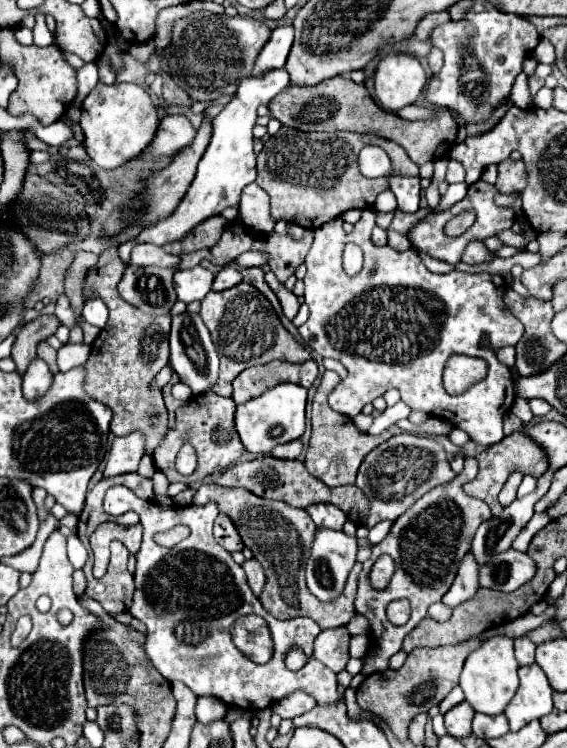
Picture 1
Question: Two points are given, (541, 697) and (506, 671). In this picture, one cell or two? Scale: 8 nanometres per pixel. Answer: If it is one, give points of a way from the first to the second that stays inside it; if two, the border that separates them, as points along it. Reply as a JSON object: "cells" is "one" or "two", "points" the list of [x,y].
{"cells":"two","points":[[504,713],[505,707],[507,707],[509,701],[513,699],[515,693],[517,692],[517,689],[519,688],[518,670],[520,666]]}

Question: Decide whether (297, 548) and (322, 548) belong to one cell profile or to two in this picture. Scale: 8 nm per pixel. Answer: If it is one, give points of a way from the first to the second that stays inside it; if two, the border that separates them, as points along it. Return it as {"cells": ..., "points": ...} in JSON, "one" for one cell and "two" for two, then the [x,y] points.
{"cells":"two","points":[[317,527],[311,552],[306,562],[305,577],[309,591],[319,601],[332,601],[344,591],[345,583],[356,561]]}

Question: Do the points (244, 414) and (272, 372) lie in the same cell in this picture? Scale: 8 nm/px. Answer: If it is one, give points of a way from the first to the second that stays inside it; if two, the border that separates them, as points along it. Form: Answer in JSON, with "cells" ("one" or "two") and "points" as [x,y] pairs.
{"cells":"two","points":[[236,404],[243,404],[257,398],[259,395],[265,394],[265,391],[280,386],[281,383],[296,383],[298,386],[305,387],[308,390]]}

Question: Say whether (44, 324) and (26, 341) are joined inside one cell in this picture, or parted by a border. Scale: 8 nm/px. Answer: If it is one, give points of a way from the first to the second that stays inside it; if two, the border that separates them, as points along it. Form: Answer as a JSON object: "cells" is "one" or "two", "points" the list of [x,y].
{"cells":"one","points":[[32,329]]}

